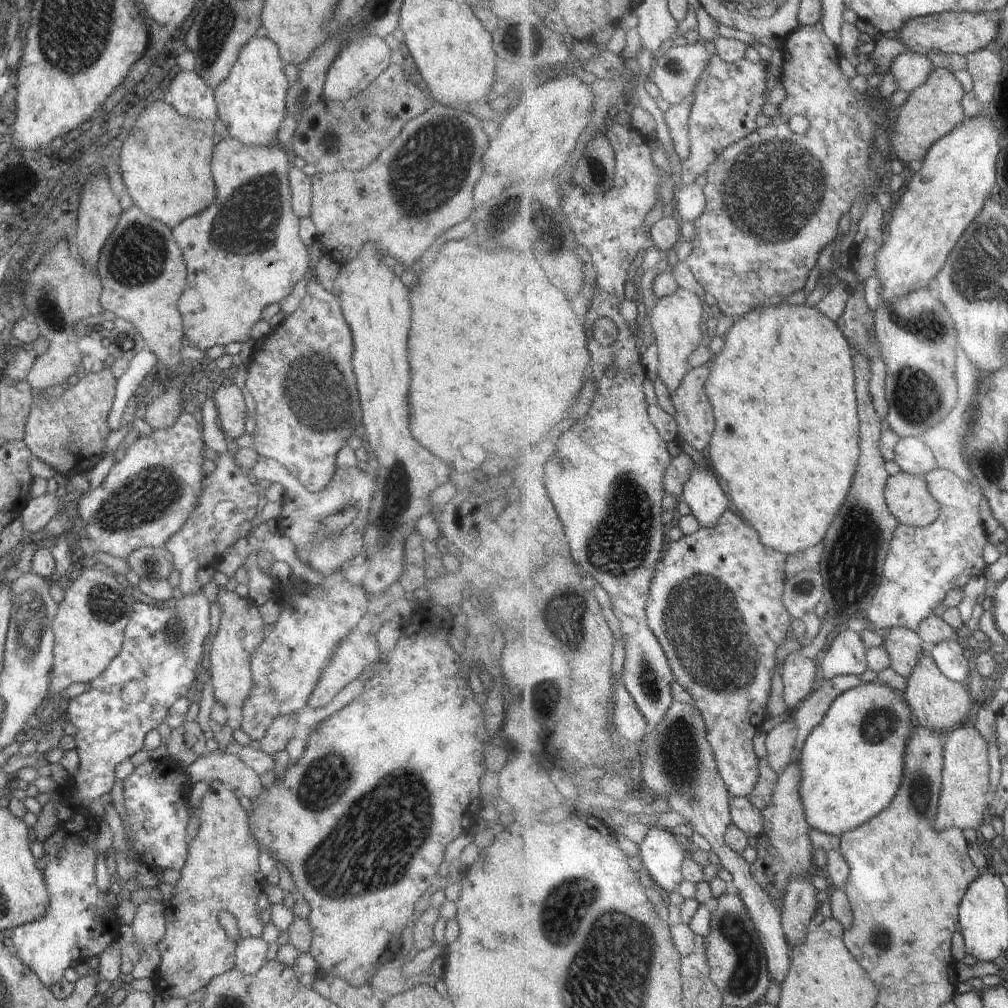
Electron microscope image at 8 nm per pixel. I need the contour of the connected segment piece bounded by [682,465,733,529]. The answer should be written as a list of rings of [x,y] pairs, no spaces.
[[[711,466],[697,467],[686,483],[682,499],[689,504],[704,529],[714,529],[732,504]]]

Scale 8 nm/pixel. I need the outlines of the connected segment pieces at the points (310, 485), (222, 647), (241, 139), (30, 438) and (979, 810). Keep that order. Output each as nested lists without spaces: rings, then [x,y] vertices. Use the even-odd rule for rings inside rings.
[[[313,278],[307,282],[306,296],[298,309],[285,317],[276,334],[259,341],[258,348],[251,354],[250,366],[247,366],[250,369],[239,380],[256,402],[252,448],[258,455],[282,464],[310,493],[318,493],[330,484],[337,470],[338,452],[348,446],[348,440],[355,435],[354,430],[362,426],[353,353],[352,332],[344,319],[340,300]]]
[[[220,586],[216,602],[220,603],[223,614],[218,633],[207,648],[208,670],[214,686],[215,700],[222,706],[243,708],[254,687],[251,659],[267,633],[266,622],[259,608],[249,598],[241,598],[235,591],[229,592]]]
[[[254,36],[240,50],[238,59],[233,65],[228,77],[215,89],[215,102],[219,120],[226,126],[225,137],[230,137],[244,147],[266,147],[277,145],[278,131],[286,118],[286,98],[289,81],[283,72],[285,63],[279,56],[278,48],[272,40]]]
[[[105,365],[100,372],[82,371],[65,386],[65,392],[58,399],[35,398],[26,420],[23,442],[33,456],[56,472],[56,477],[84,476],[101,462],[111,432],[109,415],[117,386],[111,367]]]
[[[974,727],[954,730],[946,738],[945,769],[943,774],[943,796],[936,824],[939,830],[958,827],[980,830],[985,824],[984,814],[988,810],[988,791],[990,790],[990,746],[989,742]]]

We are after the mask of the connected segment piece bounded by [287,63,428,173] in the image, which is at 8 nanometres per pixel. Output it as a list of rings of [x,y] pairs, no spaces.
[[[394,63],[388,66],[364,92],[360,92],[346,101],[332,101],[321,95],[303,111],[294,137],[287,146],[294,154],[302,158],[306,165],[311,164],[319,173],[332,173],[340,170],[365,170],[376,158],[388,149],[394,140],[402,133],[404,124],[421,116],[426,111],[428,95],[422,94],[417,86],[411,84],[403,74],[403,68]]]

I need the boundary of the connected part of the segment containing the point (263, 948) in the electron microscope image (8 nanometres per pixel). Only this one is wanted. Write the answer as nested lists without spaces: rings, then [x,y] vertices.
[[[246,938],[236,942],[235,966],[243,974],[257,974],[267,962],[268,944],[262,938]]]

